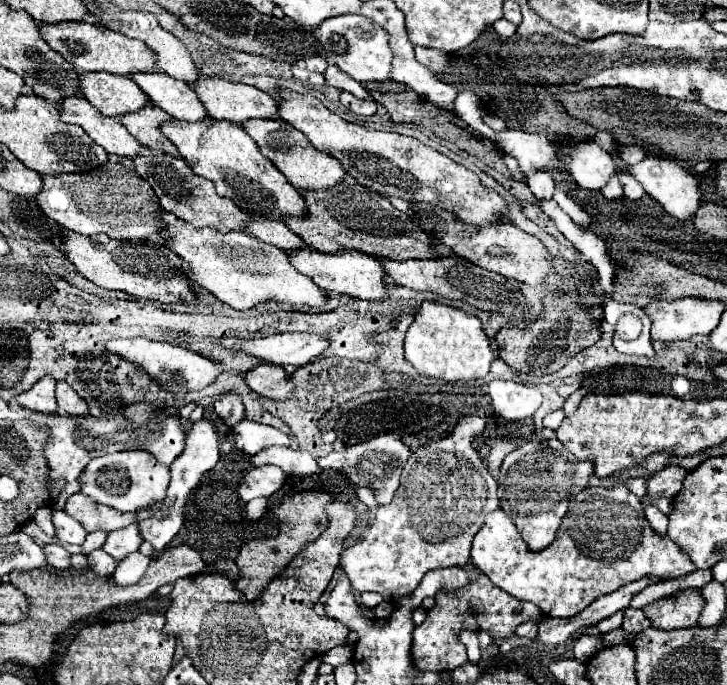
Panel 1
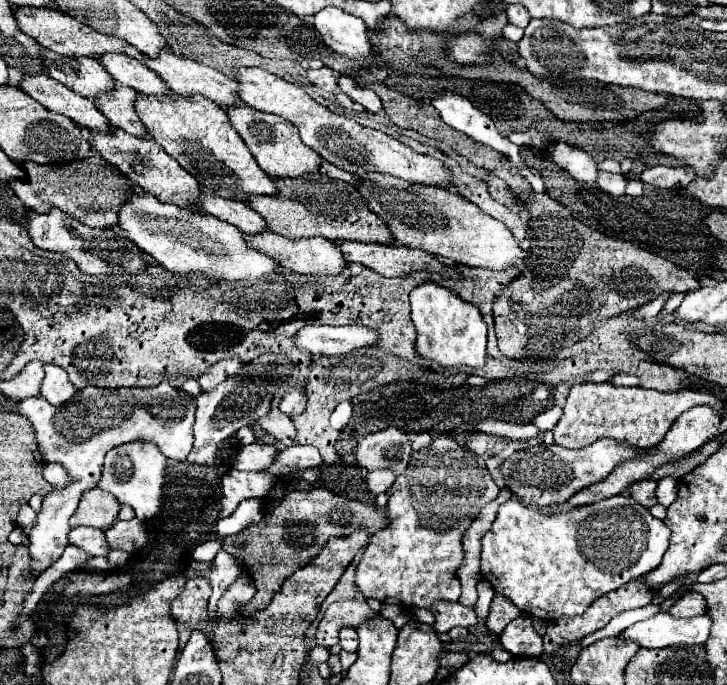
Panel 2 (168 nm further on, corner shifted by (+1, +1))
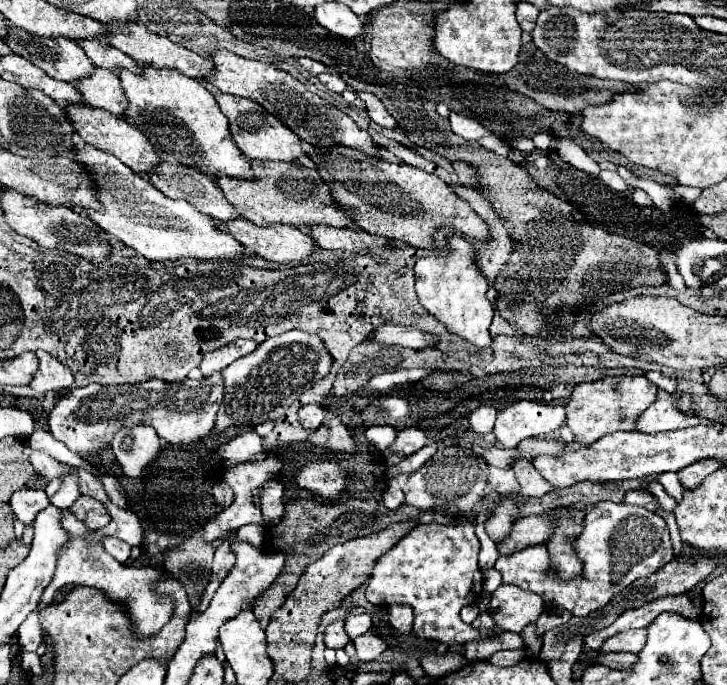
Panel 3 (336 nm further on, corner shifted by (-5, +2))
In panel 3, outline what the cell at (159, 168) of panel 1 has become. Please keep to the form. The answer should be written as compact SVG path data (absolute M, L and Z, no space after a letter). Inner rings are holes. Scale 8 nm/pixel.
M65 105L65 111L67 111L67 117L69 117L73 129L81 135L81 139L85 143L93 143L95 147L115 155L125 165L129 165L135 173L143 175L143 171L151 171L157 165L157 161L161 159L159 153L153 151L153 145L149 143L149 139L143 133L139 133L137 127L125 123L121 117L107 113L105 109L95 109L91 105Z

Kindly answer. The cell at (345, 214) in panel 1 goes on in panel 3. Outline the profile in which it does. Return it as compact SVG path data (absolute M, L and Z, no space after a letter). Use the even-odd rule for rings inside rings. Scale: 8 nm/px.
M251 161L251 179L233 179L223 173L215 173L217 187L223 191L225 199L239 209L239 215L255 225L275 225L287 223L293 227L303 225L333 225L347 227L353 223L349 213L341 211L333 199L329 185L321 181L315 169L307 169L299 163L281 163L281 161Z

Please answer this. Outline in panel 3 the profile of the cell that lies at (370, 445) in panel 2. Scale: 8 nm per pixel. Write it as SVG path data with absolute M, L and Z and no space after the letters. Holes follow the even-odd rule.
M407 427L403 431L399 431L397 435L397 441L387 449L387 455L389 453L405 453L405 455L413 455L417 453L427 441L427 435L425 431L421 429L415 429L415 427Z

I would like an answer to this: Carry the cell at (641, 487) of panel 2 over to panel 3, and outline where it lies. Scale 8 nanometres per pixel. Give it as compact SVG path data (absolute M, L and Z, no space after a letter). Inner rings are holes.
M637 489L637 491L627 491L623 501L625 501L625 503L631 503L631 505L645 507L645 509L649 509L649 511L655 511L655 507L657 507L657 505L655 505L655 499L653 499L649 493L641 491L641 489Z

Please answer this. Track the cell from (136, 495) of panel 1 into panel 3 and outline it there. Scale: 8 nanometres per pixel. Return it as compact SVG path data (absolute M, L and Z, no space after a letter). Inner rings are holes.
M151 425L119 429L111 447L125 475L133 479L141 477L143 469L163 451L159 435L155 433L155 429L151 429Z

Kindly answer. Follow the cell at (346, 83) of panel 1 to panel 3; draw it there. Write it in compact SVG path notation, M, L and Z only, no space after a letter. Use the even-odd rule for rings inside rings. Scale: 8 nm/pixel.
M357 93L357 97L365 103L365 109L367 109L367 113L369 113L373 123L377 123L383 129L395 129L397 127L395 119L387 113L383 103L373 93Z

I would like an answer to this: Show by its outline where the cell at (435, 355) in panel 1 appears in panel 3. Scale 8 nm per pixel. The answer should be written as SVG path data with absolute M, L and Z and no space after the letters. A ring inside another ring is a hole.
M447 233L447 251L439 253L439 255L429 255L429 257L419 257L415 263L415 289L417 289L417 297L419 303L431 313L435 315L441 323L447 325L447 329L467 341L471 341L477 347L487 347L491 343L491 335L489 335L489 325L493 319L493 307L489 303L489 299L485 297L487 293L487 277L479 271L479 267L475 265L475 257L477 257L477 249L465 241L465 237L457 235L457 233Z

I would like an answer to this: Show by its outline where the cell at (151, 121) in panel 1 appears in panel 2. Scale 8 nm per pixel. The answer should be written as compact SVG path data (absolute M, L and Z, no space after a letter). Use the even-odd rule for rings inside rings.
M117 82L109 94L95 100L95 106L109 118L109 122L115 128L125 130L131 136L147 138L149 134L135 112L135 100L137 100L137 92L129 86L123 86L121 82Z

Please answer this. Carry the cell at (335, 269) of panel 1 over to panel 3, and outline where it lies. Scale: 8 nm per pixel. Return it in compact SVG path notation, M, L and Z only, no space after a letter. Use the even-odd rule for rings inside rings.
M237 217L221 221L219 227L233 235L251 253L273 263L293 263L305 259L317 249L315 241L307 233L289 225L259 227L243 217Z

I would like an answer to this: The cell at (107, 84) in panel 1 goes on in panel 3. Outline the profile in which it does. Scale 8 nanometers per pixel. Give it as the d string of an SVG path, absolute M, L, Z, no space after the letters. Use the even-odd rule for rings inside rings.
M9 23L7 25L7 35L5 35L5 45L13 53L29 59L33 65L37 65L39 69L47 71L49 77L59 79L59 81L75 83L77 79L83 79L83 77L91 75L91 71L93 71L93 63L83 53L83 49L75 41L67 41L65 37L39 37L39 35L31 35L25 29L15 27L15 25Z

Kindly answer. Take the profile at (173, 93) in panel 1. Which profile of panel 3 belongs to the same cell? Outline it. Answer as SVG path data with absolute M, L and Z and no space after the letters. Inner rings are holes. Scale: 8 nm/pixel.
M99 37L99 41L77 41L77 45L87 53L87 57L103 69L111 69L117 71L119 67L125 67L129 71L139 73L141 67L125 53L121 53L119 49L107 45L107 41L103 41L103 37Z

